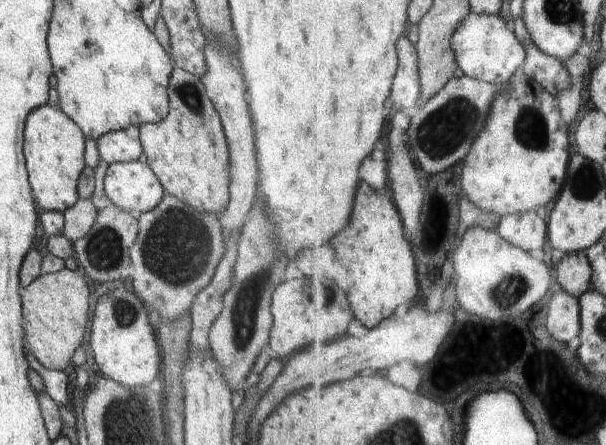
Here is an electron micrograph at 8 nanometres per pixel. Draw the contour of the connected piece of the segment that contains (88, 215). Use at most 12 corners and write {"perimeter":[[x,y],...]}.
{"perimeter":[[78,199],[64,211],[64,233],[71,242],[96,223],[91,200]]}

